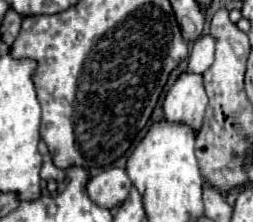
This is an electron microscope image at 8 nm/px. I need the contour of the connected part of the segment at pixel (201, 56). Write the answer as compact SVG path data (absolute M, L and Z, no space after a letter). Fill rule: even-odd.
M199 38L193 44L193 50L189 54L189 72L205 72L211 64L215 56L215 38Z

